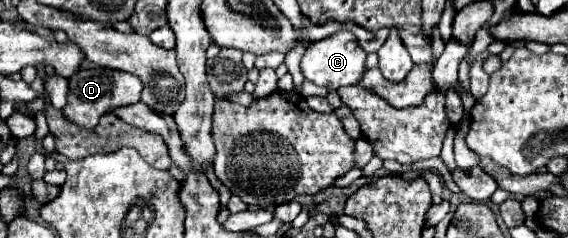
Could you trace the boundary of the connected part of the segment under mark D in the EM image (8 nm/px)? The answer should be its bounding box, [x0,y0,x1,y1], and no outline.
[63,66,141,128]

